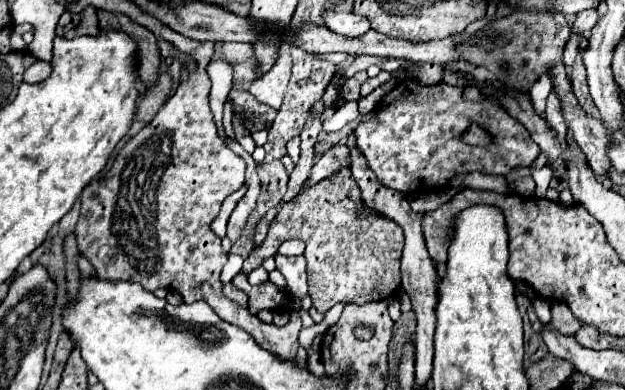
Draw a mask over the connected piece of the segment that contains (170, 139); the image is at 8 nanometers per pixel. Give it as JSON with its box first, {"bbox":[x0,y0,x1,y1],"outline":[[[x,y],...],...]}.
{"bbox":[76,41,302,361],"outline":[[[202,41],[192,53],[186,53],[186,57],[196,63],[196,69],[186,75],[188,71],[182,65],[182,77],[176,93],[162,105],[154,119],[118,151],[110,171],[102,179],[92,181],[84,187],[80,195],[82,213],[76,225],[78,251],[92,263],[100,279],[140,283],[146,291],[170,287],[170,290],[177,291],[184,297],[184,303],[194,303],[194,299],[202,299],[222,321],[244,329],[256,339],[256,343],[260,343],[260,347],[272,351],[276,357],[292,361],[300,347],[298,331],[302,329],[296,311],[292,311],[290,323],[284,327],[266,325],[246,307],[232,303],[222,293],[220,271],[226,263],[226,253],[220,247],[220,237],[212,231],[210,225],[218,215],[222,201],[232,191],[244,185],[244,161],[234,151],[230,151],[216,133],[214,115],[208,105],[210,79],[206,75],[206,65],[210,63],[212,53],[212,41]]]}

